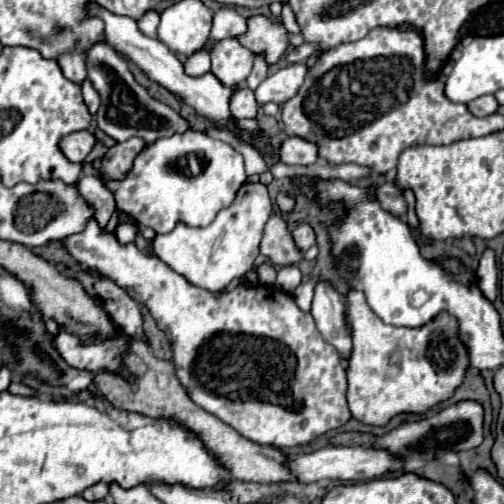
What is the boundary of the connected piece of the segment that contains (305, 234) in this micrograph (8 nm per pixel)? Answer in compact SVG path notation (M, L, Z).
M300 224L300 226L292 232L292 236L294 236L296 246L298 246L302 252L306 252L310 246L316 244L316 236L314 236L314 230L312 230L310 224Z

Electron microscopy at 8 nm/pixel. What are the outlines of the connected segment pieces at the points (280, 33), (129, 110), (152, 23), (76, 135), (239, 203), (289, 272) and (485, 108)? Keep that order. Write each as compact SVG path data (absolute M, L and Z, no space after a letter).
M266 14L248 16L248 30L238 38L238 42L254 54L264 54L268 64L276 64L288 50L288 30L282 22L272 22Z
M94 44L88 50L86 68L88 68L90 82L100 92L100 98L102 98L102 104L96 112L96 124L104 134L114 138L116 142L126 142L132 136L140 136L146 140L146 144L150 144L152 140L172 136L176 132L186 132L190 128L186 120L180 118L178 112L154 100L146 92L146 88L142 88L134 80L126 58L120 56L116 50L112 50L108 44Z
M150 10L150 12L146 12L146 14L138 20L138 28L140 28L146 36L150 36L150 30L156 30L156 28L158 28L158 20L160 20L160 16Z
M90 130L84 132L72 132L60 140L60 150L70 162L82 162L88 152L92 150L96 138Z
M246 182L238 190L236 200L228 208L220 210L210 226L192 228L184 222L178 222L172 232L158 234L154 238L152 250L164 264L168 264L174 272L182 274L188 282L202 286L210 292L220 292L234 278L242 278L254 268L254 260L260 254L264 226L270 218L270 208L272 204L268 188L260 182Z
M282 266L278 270L276 286L282 288L286 294L292 294L298 284L300 284L300 270L298 270L298 266Z
M488 94L488 96L480 96L480 100L472 100L468 102L468 108L474 116L490 116L490 114L496 114L500 104L496 100L496 96Z

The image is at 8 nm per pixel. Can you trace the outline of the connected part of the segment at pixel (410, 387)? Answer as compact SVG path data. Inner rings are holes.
M348 290L344 296L344 304L346 304L346 324L352 336L352 350L348 358L348 370L346 370L348 376L346 394L348 394L350 412L356 420L368 426L386 426L398 414L426 414L430 408L454 396L454 392L464 382L466 372L470 370L470 352L468 346L458 336L460 322L452 314L440 312L420 328L404 328L404 326L384 324L370 310L366 296L360 290ZM394 352L402 354L400 364L390 362Z

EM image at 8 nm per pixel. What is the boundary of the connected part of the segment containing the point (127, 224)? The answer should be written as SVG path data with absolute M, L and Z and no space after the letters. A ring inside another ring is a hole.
M120 220L118 224L116 224L116 240L120 242L120 244L130 244L130 242L134 242L136 240L136 234L138 234L138 226L136 226L136 222L132 222L132 220Z

